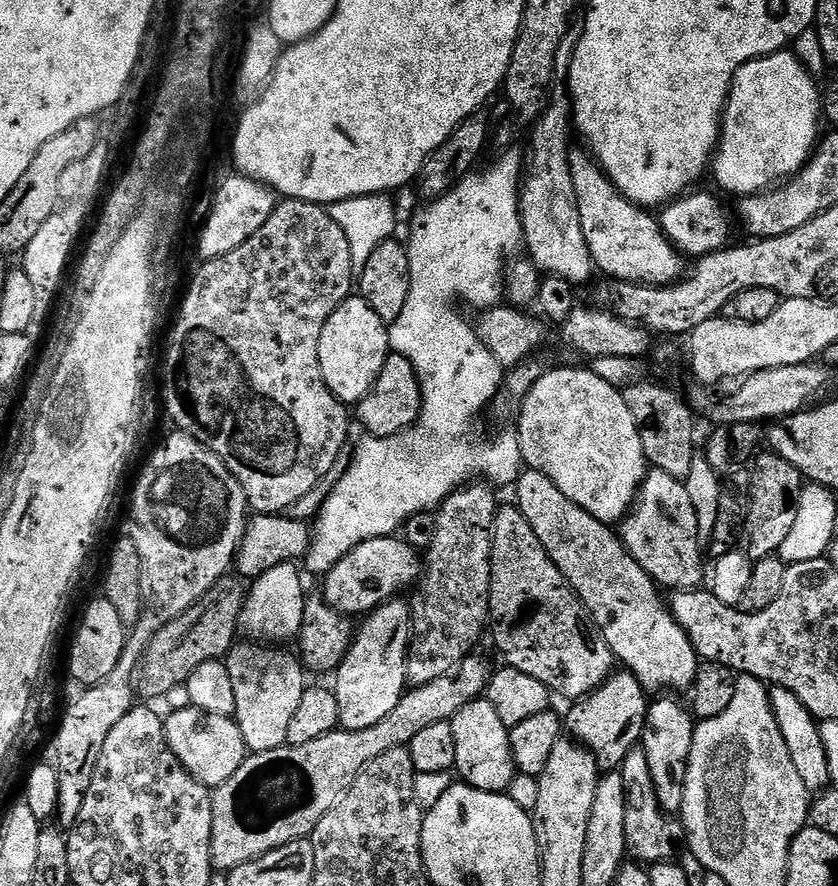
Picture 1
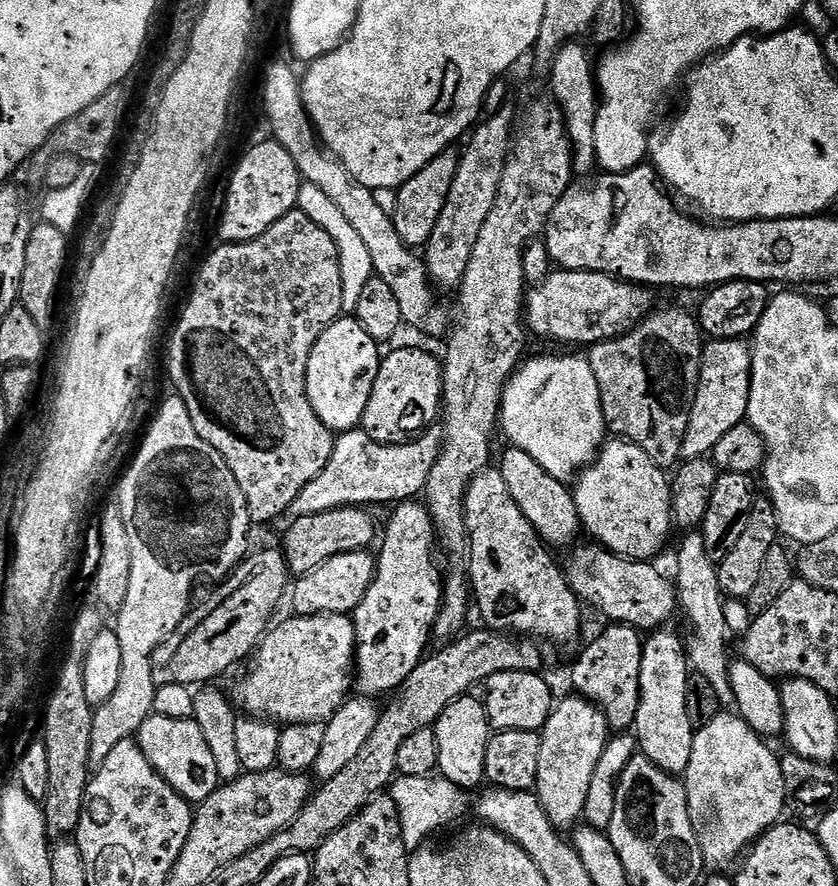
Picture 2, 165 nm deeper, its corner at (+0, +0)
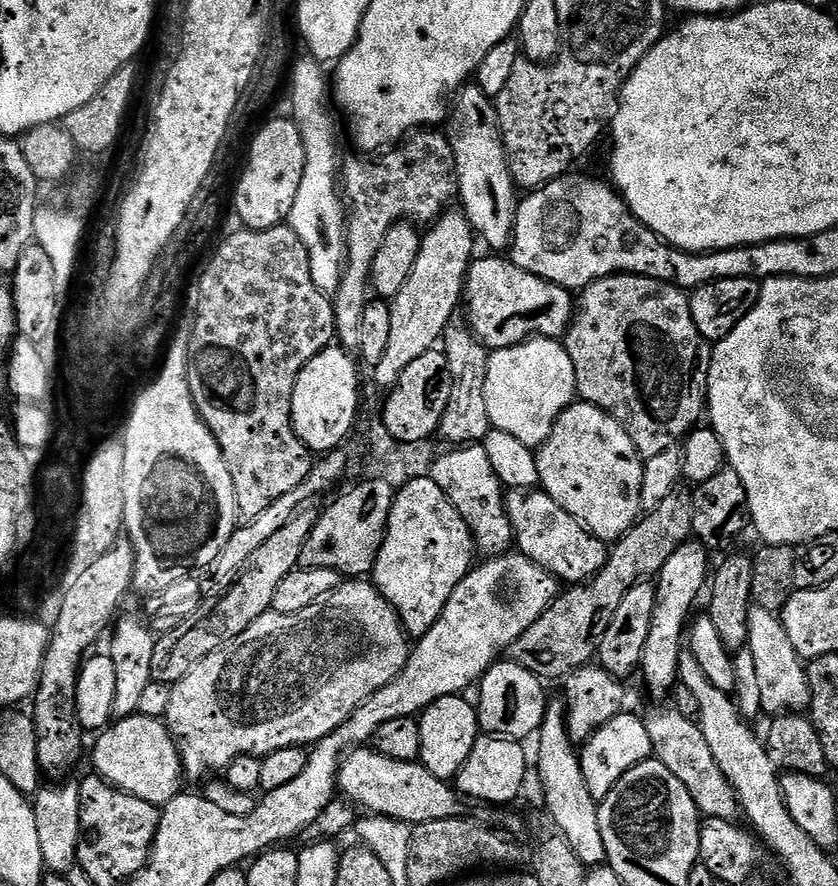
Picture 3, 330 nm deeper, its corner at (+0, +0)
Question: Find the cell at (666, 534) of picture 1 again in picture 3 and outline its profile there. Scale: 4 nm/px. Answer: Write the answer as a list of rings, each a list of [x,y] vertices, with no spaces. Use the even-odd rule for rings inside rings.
[[[574,402],[558,418],[550,438],[540,445],[536,452],[538,462],[539,487],[566,514],[570,514],[591,536],[597,536],[605,542],[621,540],[627,532],[641,519],[642,509],[642,476],[644,460],[638,454],[630,434],[610,414],[603,412],[598,406],[583,402]]]

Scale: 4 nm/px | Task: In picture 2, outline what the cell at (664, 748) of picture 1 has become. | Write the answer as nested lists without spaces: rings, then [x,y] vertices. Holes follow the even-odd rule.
[[[665,626],[644,640],[640,667],[640,701],[634,725],[639,751],[654,766],[672,776],[683,777],[690,766],[690,750],[694,750],[695,731],[687,714],[687,682],[690,677],[688,649],[676,632]]]

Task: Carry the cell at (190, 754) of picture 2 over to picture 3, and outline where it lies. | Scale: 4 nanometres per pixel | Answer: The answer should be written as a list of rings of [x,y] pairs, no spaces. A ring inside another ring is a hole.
[[[137,714],[127,716],[124,720],[116,720],[111,726],[103,729],[95,737],[96,745],[91,745],[92,764],[95,775],[100,776],[107,784],[113,784],[123,792],[129,792],[134,798],[140,798],[142,802],[150,802],[157,806],[165,806],[182,792],[180,780],[185,779],[184,765],[180,763],[180,749],[176,746],[176,740],[168,730],[167,723],[163,719],[155,720],[152,716]]]

